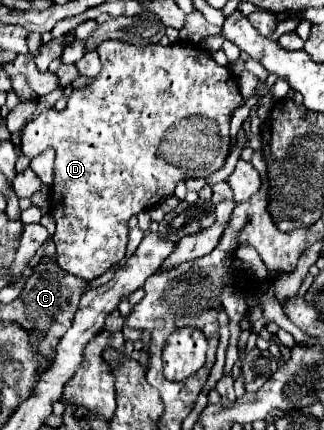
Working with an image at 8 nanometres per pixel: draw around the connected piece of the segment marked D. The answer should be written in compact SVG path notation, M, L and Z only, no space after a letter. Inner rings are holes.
M107 40L97 46L97 54L101 58L101 72L87 86L73 90L63 112L49 108L37 120L29 122L21 138L21 150L27 158L35 158L47 148L55 150L51 186L51 216L57 226L53 236L57 246L55 258L61 270L87 282L125 258L127 220L131 216L171 196L179 180L205 178L225 164L231 142L231 112L241 102L241 92L231 70L219 66L201 46L183 42L171 46L127 46L125 42ZM187 122L211 122L211 126L215 126L215 142L207 142L203 150L191 150L187 162L183 162L183 158L167 158L167 138L171 138L171 130L179 130L179 126L187 126Z

